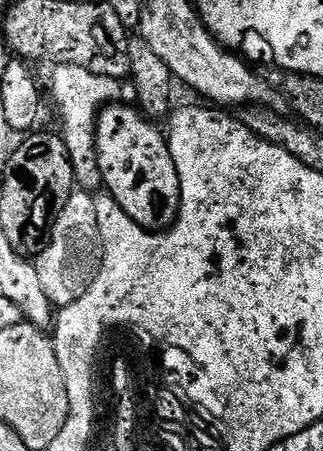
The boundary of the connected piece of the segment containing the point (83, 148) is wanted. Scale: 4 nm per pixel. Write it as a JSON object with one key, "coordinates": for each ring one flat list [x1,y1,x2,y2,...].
{"coordinates":[[58,64,51,69,52,96,60,107,60,116,64,119,62,135,66,142,66,150,70,154,70,162,74,166,76,188,95,193,103,185,102,170,96,157,96,117,100,115,102,106,119,101,121,81,106,78,102,74,90,74,82,66]]}

